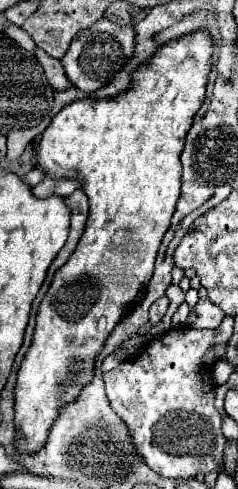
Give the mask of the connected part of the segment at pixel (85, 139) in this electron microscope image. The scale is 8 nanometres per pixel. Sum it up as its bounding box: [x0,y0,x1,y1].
[16,29,214,453]

